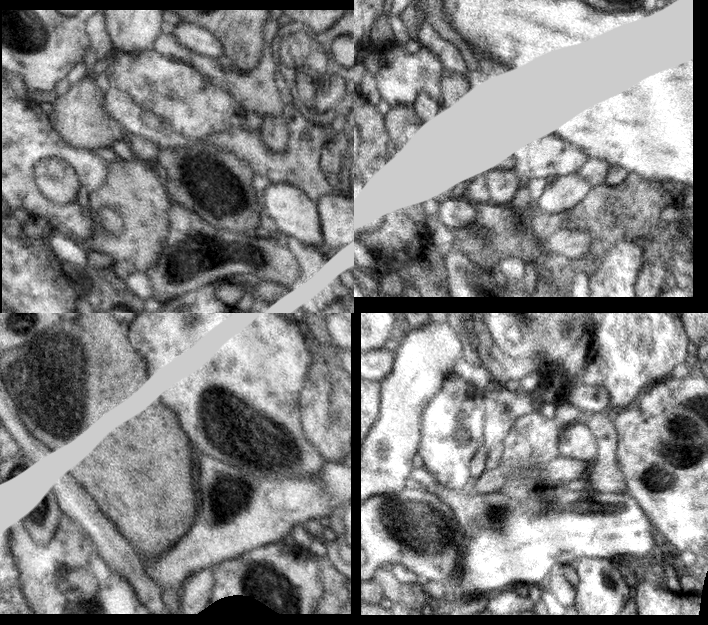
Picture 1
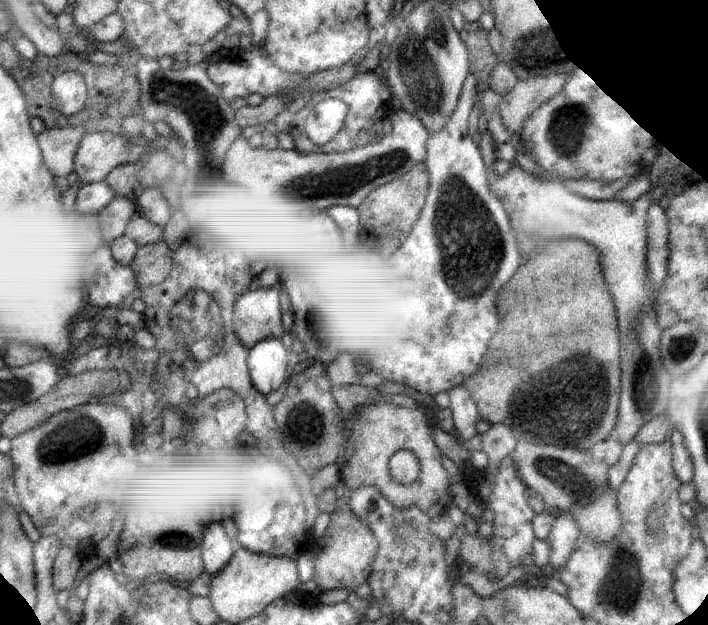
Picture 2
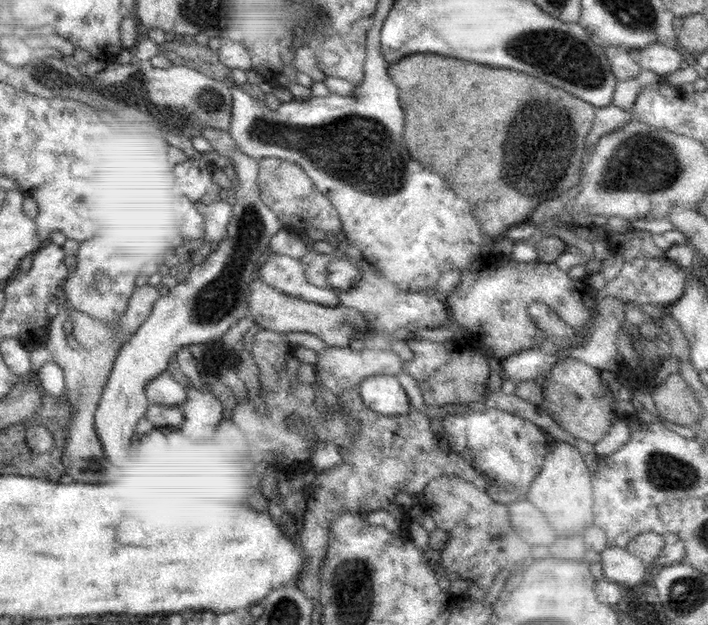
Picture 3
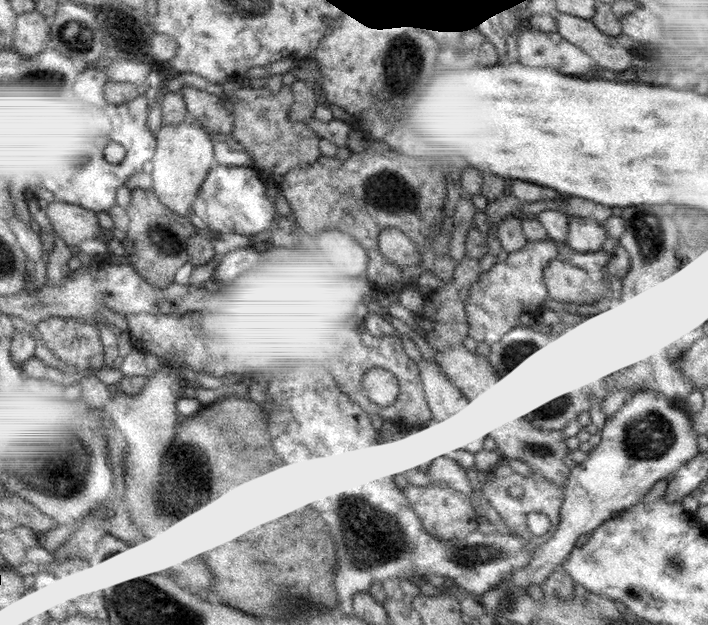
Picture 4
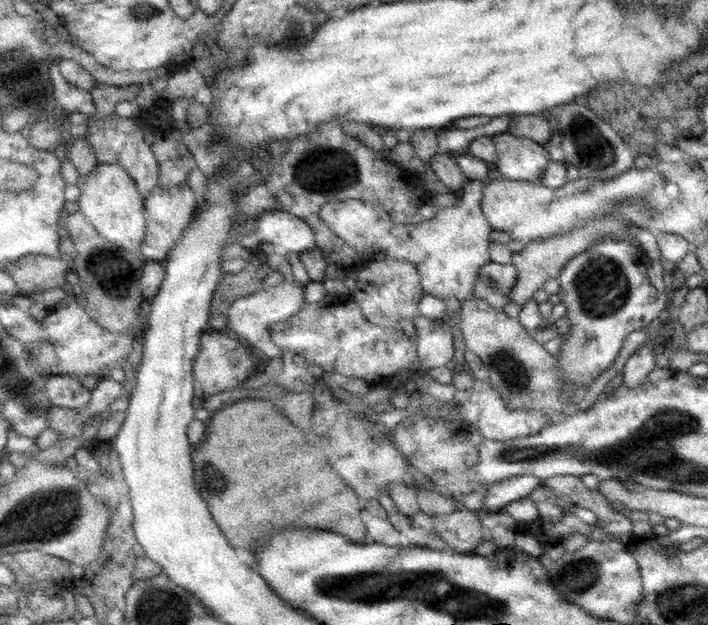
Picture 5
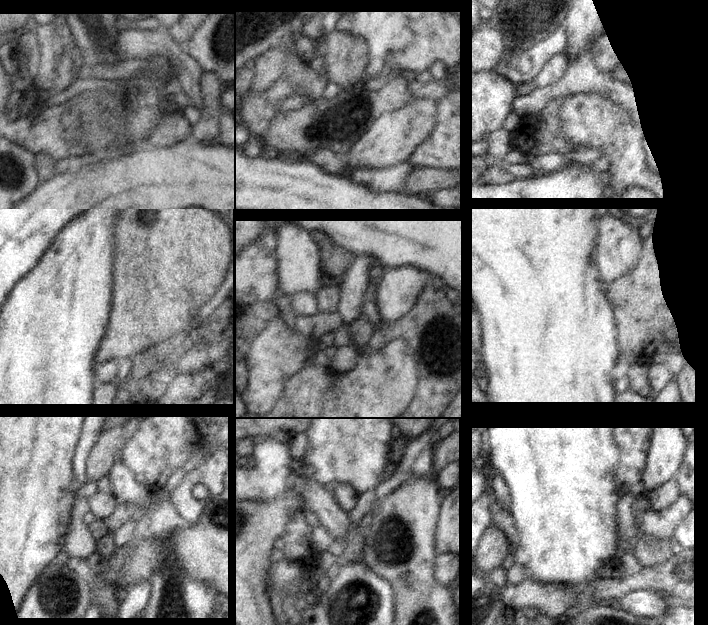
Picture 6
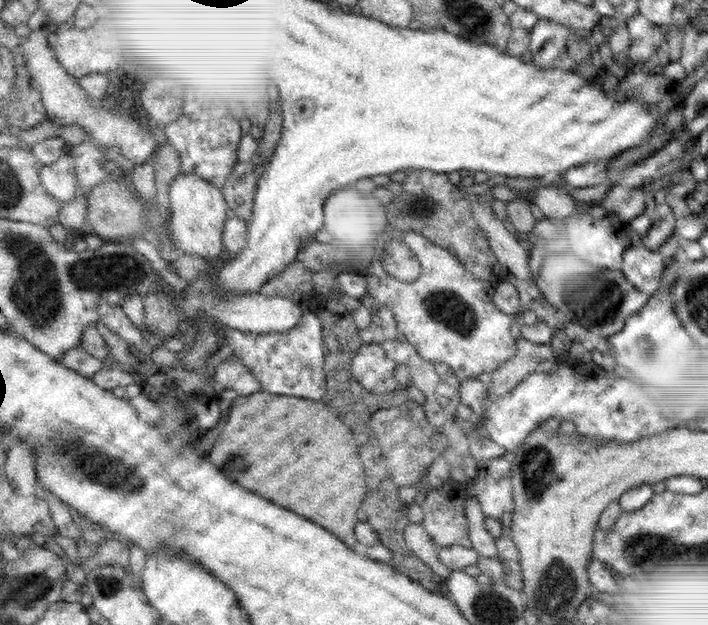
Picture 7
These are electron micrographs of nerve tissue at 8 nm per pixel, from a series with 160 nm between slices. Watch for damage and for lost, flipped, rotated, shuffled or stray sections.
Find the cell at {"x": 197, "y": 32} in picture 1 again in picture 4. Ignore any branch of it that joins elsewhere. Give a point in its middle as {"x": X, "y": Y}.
{"x": 213, "y": 112}

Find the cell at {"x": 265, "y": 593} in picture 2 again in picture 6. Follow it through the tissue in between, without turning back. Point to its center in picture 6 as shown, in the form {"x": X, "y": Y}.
{"x": 391, "y": 141}

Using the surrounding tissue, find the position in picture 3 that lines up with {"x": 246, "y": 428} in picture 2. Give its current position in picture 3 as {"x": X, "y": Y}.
{"x": 422, "y": 434}

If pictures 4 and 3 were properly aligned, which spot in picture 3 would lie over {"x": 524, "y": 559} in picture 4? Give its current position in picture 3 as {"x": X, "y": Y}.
{"x": 197, "y": 143}

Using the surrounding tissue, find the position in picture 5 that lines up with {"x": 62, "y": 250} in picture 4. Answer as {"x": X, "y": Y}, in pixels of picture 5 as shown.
{"x": 19, "y": 305}

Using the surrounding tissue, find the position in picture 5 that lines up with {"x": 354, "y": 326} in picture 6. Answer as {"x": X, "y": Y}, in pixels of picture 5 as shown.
{"x": 311, "y": 264}

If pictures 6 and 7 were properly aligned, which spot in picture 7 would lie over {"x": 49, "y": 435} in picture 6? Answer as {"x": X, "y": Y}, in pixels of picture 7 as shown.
{"x": 408, "y": 612}

